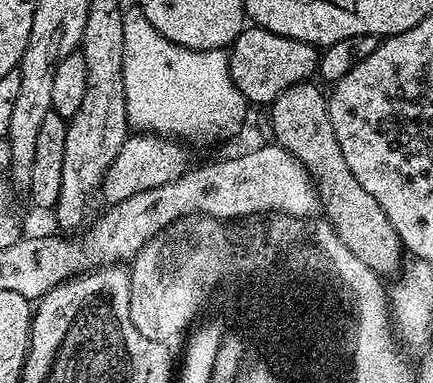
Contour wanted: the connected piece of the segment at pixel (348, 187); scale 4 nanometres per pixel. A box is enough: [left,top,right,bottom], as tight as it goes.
[268,81,403,276]

